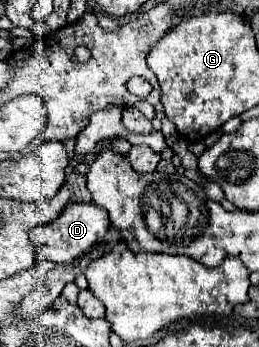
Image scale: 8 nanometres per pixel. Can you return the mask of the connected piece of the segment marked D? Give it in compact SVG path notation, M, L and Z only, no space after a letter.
M68 204L60 218L56 218L54 222L34 228L30 232L32 244L38 250L40 256L44 256L46 260L54 262L54 264L70 264L72 260L76 260L78 256L82 256L84 252L88 252L108 230L110 220L106 210L94 206L94 204Z

